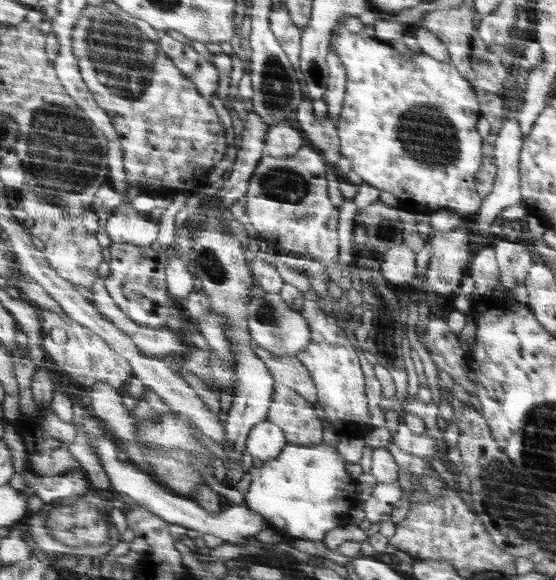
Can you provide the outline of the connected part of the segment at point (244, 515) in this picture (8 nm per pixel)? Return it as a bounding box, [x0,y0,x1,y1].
[89,438,269,544]

